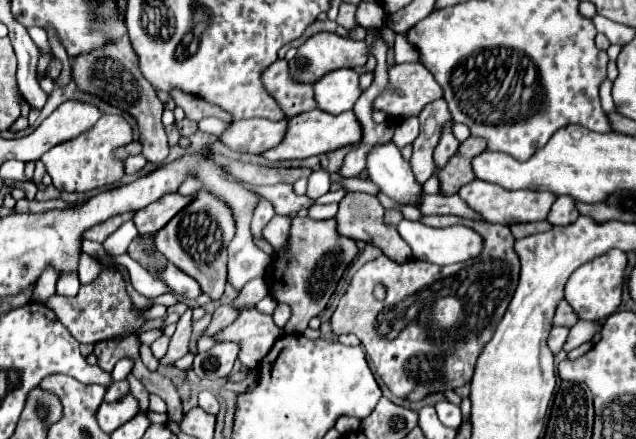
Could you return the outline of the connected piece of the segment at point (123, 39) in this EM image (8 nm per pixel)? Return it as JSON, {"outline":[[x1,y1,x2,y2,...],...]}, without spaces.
{"outline":[[128,34,120,36,118,40,110,42,108,46,102,46,100,50,92,50,86,54,80,54,72,60,72,74,74,82,80,92,100,96,104,102,120,108,122,112,128,112,138,126,138,142,142,144,142,156,152,162,160,164,168,156,168,142,166,132,160,122,162,118,162,102,156,96,156,90,152,90,152,84,140,74,140,68,136,68,136,54,132,54,132,46,128,40]]}

